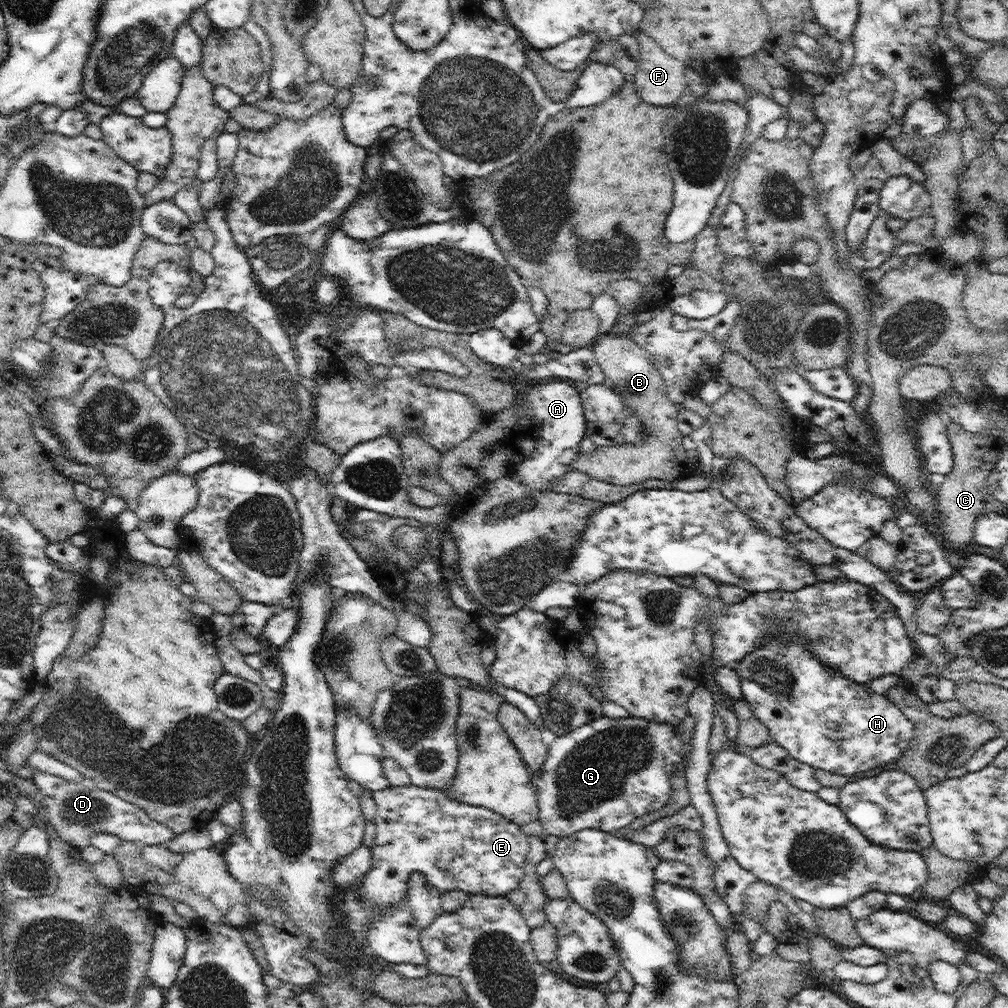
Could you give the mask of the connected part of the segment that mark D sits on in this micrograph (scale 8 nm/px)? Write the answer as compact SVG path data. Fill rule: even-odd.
M38 769L33 770L31 779L39 788L45 803L40 808L40 819L52 824L61 839L79 850L90 845L90 837L98 832L107 832L122 840L138 841L150 846L165 845L177 836L168 826L152 820L139 806L126 802L91 782L70 782Z

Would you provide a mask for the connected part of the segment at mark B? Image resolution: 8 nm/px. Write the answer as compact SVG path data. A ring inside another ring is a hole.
M614 332L600 334L590 344L590 348L604 372L606 384L624 399L624 405L634 411L644 423L646 438L640 444L599 446L594 450L594 454L583 450L571 464L571 470L588 473L598 480L618 486L637 484L651 478L659 478L670 483L682 477L688 458L686 450L682 447L679 427L681 407L666 398L664 380L655 362L656 356L640 348L632 339Z

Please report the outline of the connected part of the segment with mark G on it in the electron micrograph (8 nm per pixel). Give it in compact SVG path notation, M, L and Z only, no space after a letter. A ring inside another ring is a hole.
M603 715L591 723L580 725L576 729L572 729L568 734L557 736L551 743L548 750L548 756L546 757L545 764L538 773L531 776L532 782L537 788L537 803L539 806L539 820L543 824L542 830L547 834L556 836L558 838L564 838L570 836L579 830L585 828L598 828L607 833L615 833L618 829L628 826L633 820L636 820L639 816L644 816L649 812L660 811L666 808L670 797L672 796L672 787L670 779L673 775L674 769L686 770L691 759L691 750L693 744L691 742L684 742L677 732L676 728L672 728L670 724L663 722L660 724L654 720L648 720L647 718L636 717L628 715L626 718L608 718Z

